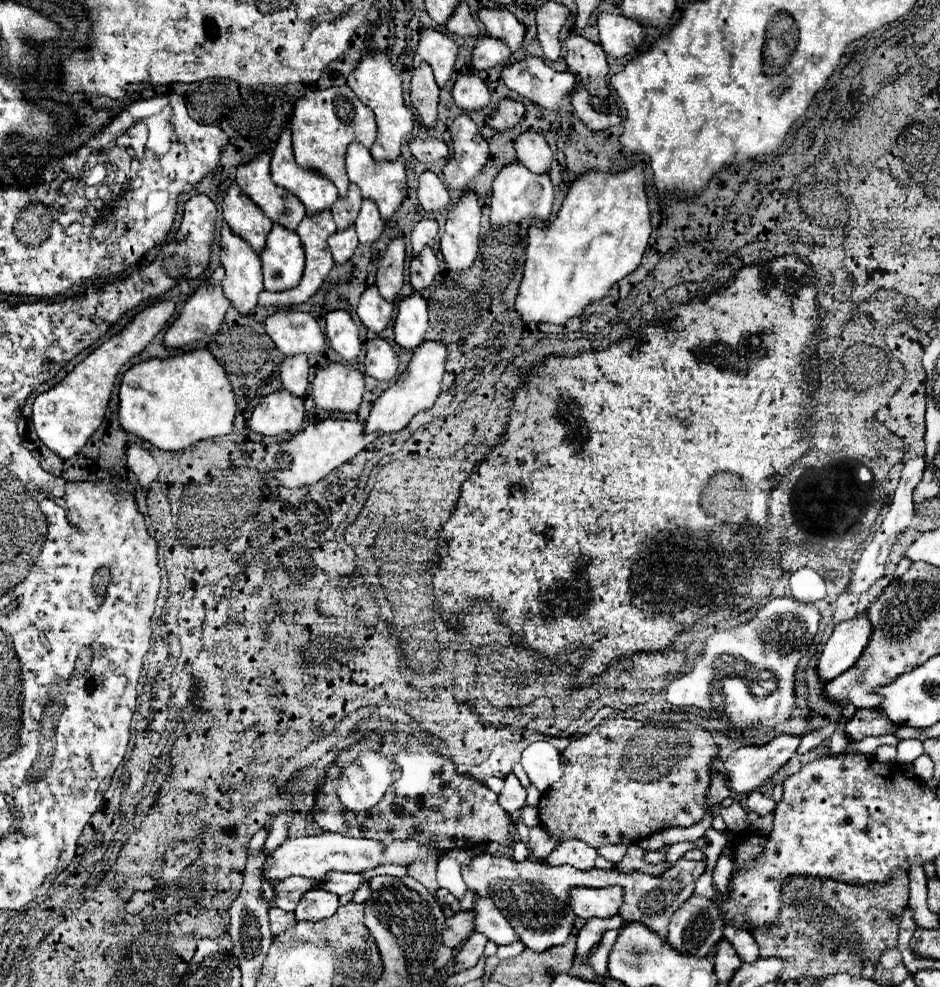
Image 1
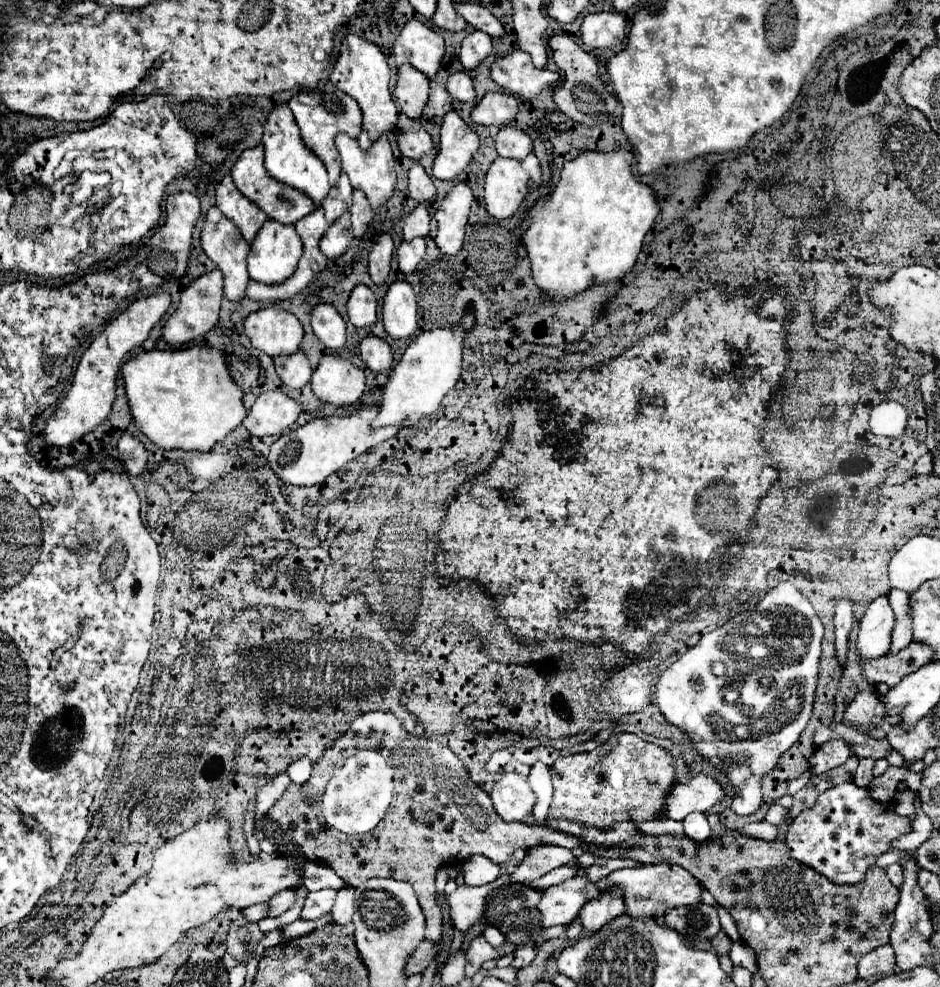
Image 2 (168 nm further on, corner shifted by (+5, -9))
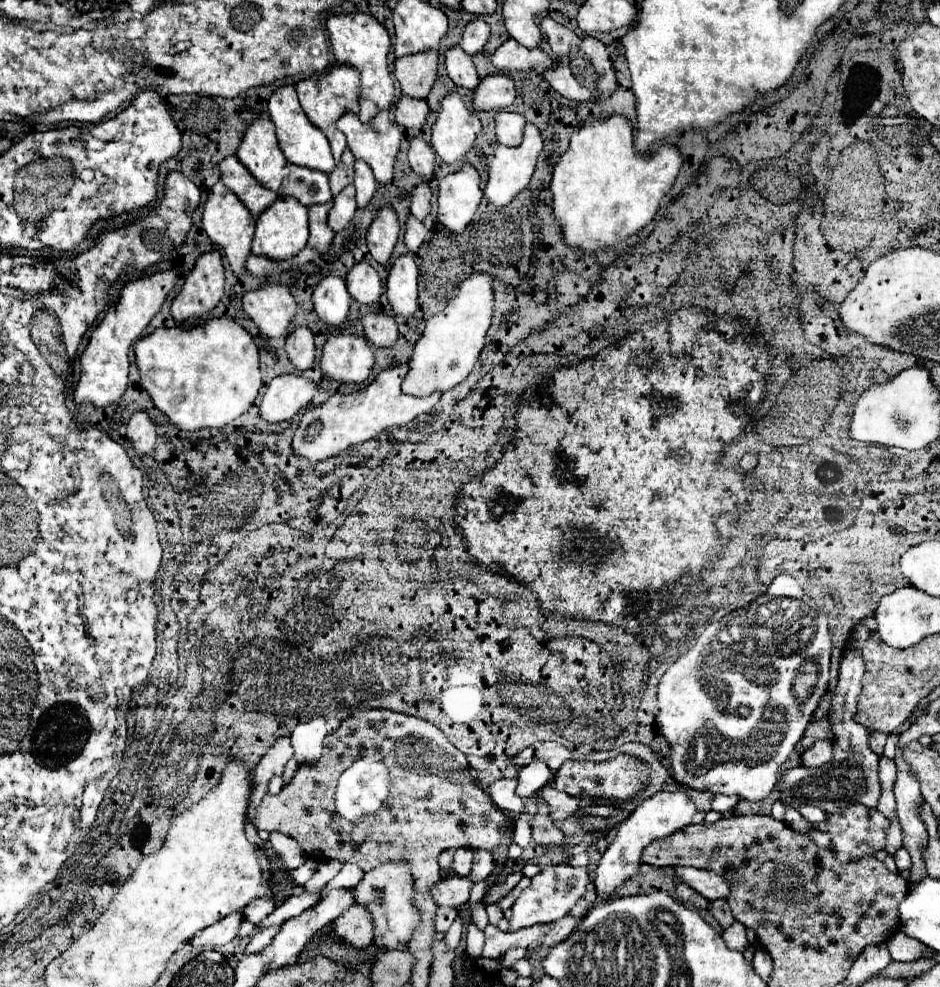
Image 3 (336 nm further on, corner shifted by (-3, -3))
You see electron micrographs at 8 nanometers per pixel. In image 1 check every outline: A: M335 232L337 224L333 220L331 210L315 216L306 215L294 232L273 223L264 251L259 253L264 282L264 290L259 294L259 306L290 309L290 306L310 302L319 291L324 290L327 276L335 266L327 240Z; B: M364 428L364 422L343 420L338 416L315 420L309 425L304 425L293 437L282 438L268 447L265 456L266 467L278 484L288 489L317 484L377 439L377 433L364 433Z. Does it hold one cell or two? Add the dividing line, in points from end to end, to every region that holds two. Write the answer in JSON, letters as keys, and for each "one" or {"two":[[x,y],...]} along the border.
{"A":{"two":[[297,231],[304,252],[304,267],[299,282],[290,289],[264,289]]},"B":"one"}

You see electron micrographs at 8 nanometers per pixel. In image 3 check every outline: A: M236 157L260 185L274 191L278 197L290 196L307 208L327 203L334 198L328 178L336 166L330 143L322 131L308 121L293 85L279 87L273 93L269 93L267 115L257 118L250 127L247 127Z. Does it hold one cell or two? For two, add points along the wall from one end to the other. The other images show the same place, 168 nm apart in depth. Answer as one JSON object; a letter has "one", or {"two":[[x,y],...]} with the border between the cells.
{"A":{"two":[[267,115],[274,127],[276,141],[282,155],[293,165],[318,170],[327,176]]}}

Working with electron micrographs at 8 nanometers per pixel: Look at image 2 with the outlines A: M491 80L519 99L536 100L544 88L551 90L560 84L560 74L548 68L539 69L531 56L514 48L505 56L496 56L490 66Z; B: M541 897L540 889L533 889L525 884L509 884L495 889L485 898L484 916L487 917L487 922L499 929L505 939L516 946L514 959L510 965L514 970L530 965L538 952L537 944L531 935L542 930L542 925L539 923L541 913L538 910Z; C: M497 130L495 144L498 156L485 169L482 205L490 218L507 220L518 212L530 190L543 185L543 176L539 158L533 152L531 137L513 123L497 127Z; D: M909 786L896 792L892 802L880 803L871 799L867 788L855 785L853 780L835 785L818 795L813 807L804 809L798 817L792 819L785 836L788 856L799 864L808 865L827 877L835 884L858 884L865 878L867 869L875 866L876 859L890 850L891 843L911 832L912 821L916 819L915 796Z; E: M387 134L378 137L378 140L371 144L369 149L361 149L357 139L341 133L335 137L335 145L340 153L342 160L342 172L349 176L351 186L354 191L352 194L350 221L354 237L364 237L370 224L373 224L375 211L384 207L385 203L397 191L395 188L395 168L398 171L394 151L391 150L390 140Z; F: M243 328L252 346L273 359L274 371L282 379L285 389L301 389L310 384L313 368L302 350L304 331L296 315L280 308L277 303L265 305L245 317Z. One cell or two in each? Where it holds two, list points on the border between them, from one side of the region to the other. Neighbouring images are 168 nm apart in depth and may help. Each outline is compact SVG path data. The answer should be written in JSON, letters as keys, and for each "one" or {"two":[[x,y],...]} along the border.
{"A":"one","B":"one","C":{"two":[[532,152],[529,152],[522,159],[498,156]]},"D":{"two":[[892,802],[894,810],[899,815],[906,816],[911,822]]},"E":{"two":[[354,188],[358,188],[364,194],[370,206],[375,210]]},"F":{"two":[[301,350],[286,353],[271,357]]}}

